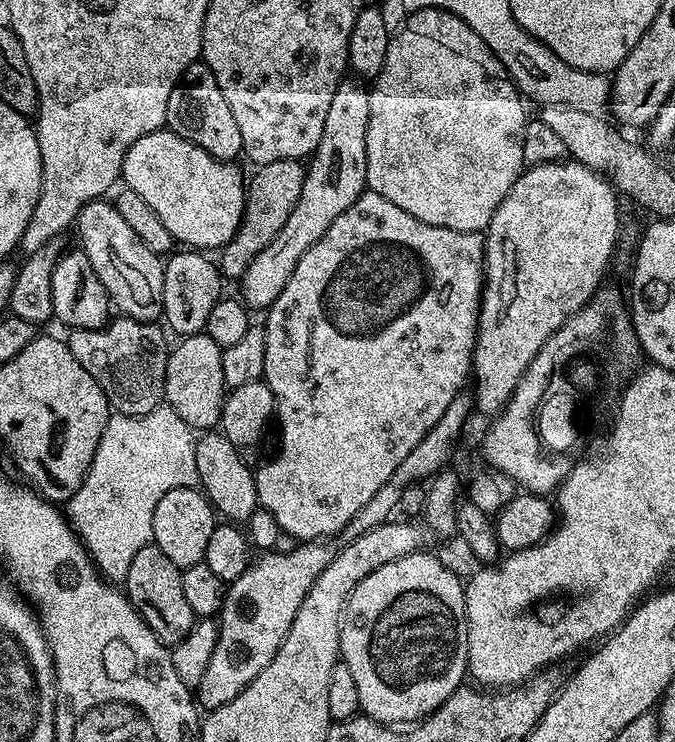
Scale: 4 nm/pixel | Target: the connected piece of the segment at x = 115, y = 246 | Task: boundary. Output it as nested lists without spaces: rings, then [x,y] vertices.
[[[104,198],[90,202],[76,217],[74,228],[80,231],[79,247],[86,258],[90,258],[90,266],[94,274],[98,274],[98,282],[106,286],[115,311],[135,320],[159,321],[164,315],[164,260],[152,252],[134,230],[130,230],[126,218],[118,214],[115,203]]]

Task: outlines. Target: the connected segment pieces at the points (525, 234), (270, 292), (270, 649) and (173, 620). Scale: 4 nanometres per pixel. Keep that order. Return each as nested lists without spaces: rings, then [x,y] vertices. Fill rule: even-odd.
[[[568,158],[559,164],[534,164],[521,172],[520,177],[514,182],[510,194],[502,198],[498,210],[494,210],[492,221],[486,229],[486,241],[484,243],[484,294],[480,297],[480,321],[476,331],[476,349],[472,355],[471,375],[476,380],[476,392],[474,391],[474,408],[477,413],[485,412],[488,418],[495,417],[508,404],[508,400],[514,394],[522,374],[534,362],[534,358],[542,346],[546,346],[556,331],[559,330],[569,318],[578,310],[582,310],[592,300],[592,296],[605,283],[604,271],[608,264],[613,263],[616,251],[616,241],[620,235],[622,219],[620,220],[620,204],[618,193],[612,186],[612,181],[599,172],[588,168],[584,164],[577,164],[575,160]]]
[[[352,78],[341,80],[338,90],[334,90],[334,99],[330,102],[330,111],[326,114],[326,126],[322,126],[322,138],[318,138],[316,151],[312,153],[306,164],[306,182],[302,182],[302,198],[298,198],[298,206],[294,206],[290,218],[286,218],[286,226],[278,230],[278,238],[266,246],[250,262],[238,281],[239,295],[249,309],[267,310],[282,294],[286,282],[290,282],[290,274],[298,266],[302,254],[314,246],[330,230],[330,222],[342,214],[342,210],[350,210],[354,202],[366,190],[368,171],[366,170],[366,126],[370,122],[369,89],[359,88]]]
[[[300,542],[288,552],[268,550],[251,561],[247,570],[227,585],[224,604],[220,607],[218,642],[210,654],[210,666],[202,674],[202,682],[194,689],[195,699],[204,710],[226,706],[278,654],[310,586],[336,557],[337,545],[332,542]]]
[[[155,544],[142,546],[134,559],[130,561],[130,574],[126,574],[122,585],[129,602],[139,610],[140,616],[154,630],[154,634],[165,646],[177,644],[195,626],[197,617],[194,610],[186,603],[186,597],[182,591],[182,569],[174,566],[162,550],[158,550]]]

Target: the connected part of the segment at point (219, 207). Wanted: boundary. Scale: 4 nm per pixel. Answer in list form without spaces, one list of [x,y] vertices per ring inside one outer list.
[[[161,130],[138,138],[130,146],[122,180],[134,194],[146,198],[154,214],[162,218],[162,226],[170,230],[173,241],[181,240],[181,245],[192,250],[220,250],[234,238],[244,216],[246,176],[236,166],[206,154],[206,150],[178,134]]]

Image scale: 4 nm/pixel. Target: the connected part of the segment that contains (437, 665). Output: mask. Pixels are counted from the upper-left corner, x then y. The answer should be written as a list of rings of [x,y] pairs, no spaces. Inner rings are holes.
[[[428,550],[411,552],[406,558],[398,558],[394,562],[386,562],[386,566],[378,566],[362,582],[354,586],[348,601],[344,603],[344,615],[340,618],[340,655],[342,663],[350,670],[354,682],[358,685],[358,702],[360,712],[379,724],[385,726],[408,726],[419,722],[425,716],[438,710],[456,688],[465,683],[468,670],[468,621],[464,619],[464,584],[459,580],[442,561],[436,556],[431,556]]]

